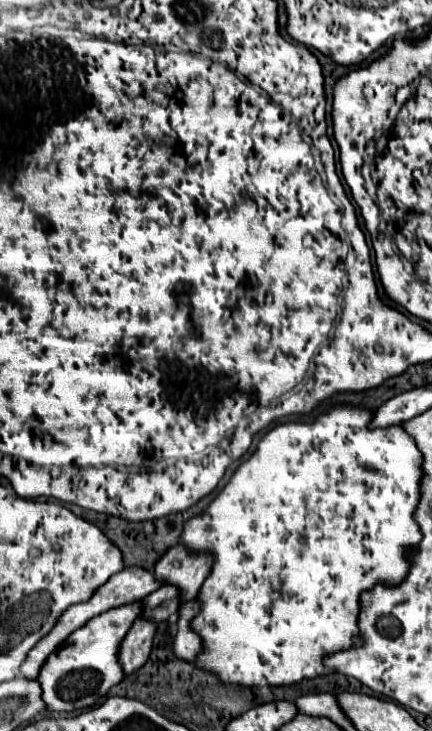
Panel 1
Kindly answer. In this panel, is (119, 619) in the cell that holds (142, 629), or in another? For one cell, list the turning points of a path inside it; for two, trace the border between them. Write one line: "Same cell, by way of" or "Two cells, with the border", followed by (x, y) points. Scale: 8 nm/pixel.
Two cells, with the border (124, 676), (123, 668), (118, 658), (119, 647), (123, 642), (123, 637), (126, 637), (127, 631), (131, 628), (133, 621), (139, 618)

